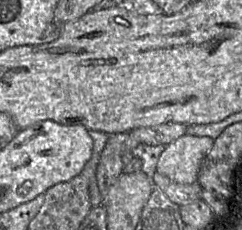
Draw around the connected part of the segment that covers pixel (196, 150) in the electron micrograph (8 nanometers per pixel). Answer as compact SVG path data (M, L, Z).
M185 134L165 146L156 172L179 184L197 182L201 164L211 150L214 139Z

